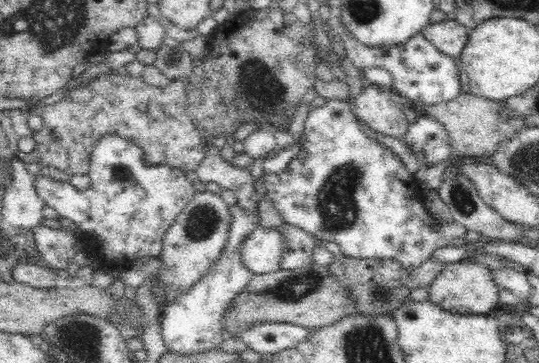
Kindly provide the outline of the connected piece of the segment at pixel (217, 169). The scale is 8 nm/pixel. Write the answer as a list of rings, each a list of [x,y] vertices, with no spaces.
[[[215,145],[208,146],[204,158],[195,170],[197,180],[206,184],[214,182],[220,185],[221,190],[232,190],[239,195],[237,204],[247,212],[257,210],[261,196],[248,168],[232,166],[224,161],[220,149]]]

